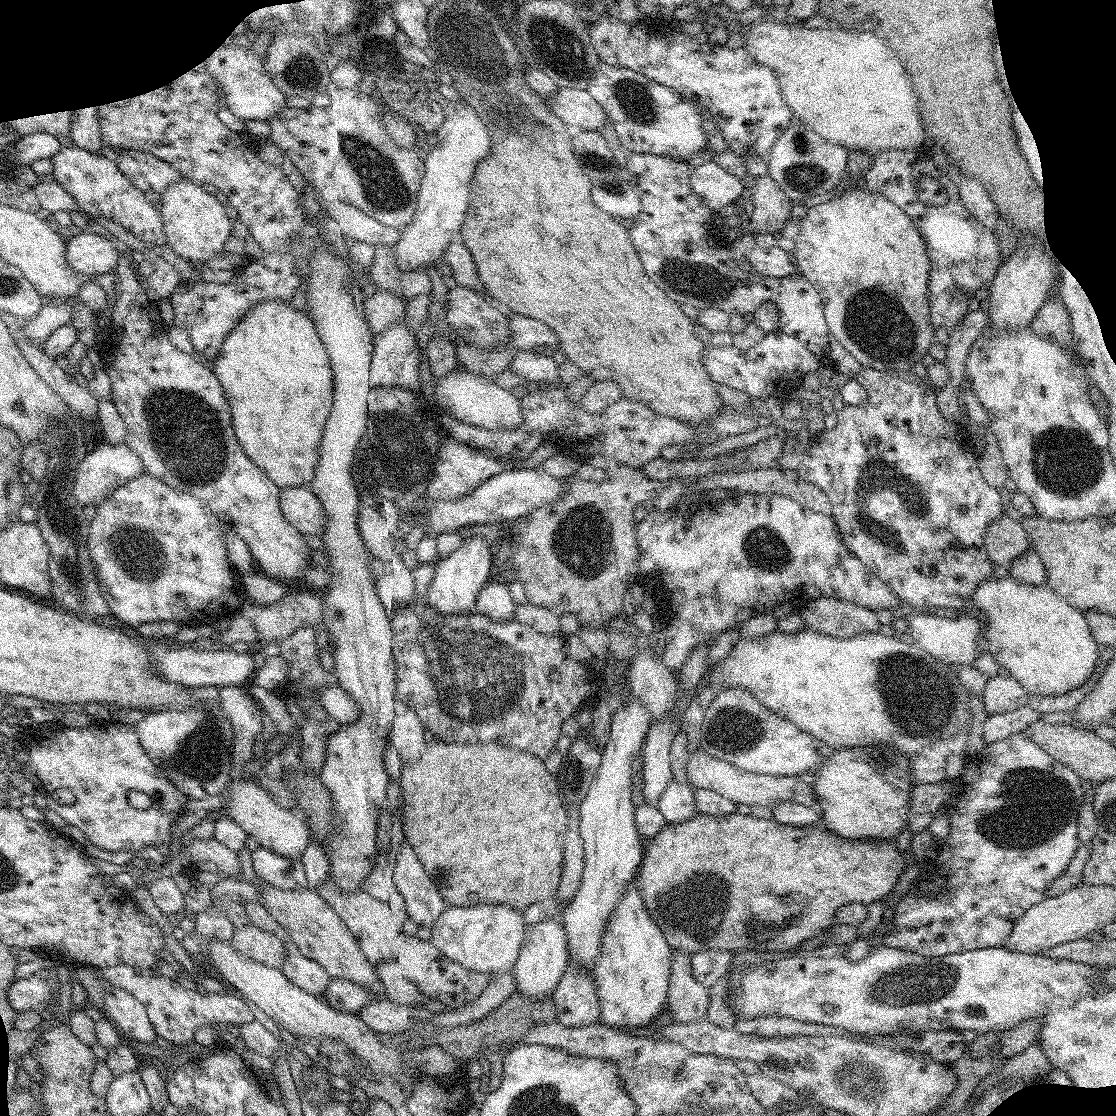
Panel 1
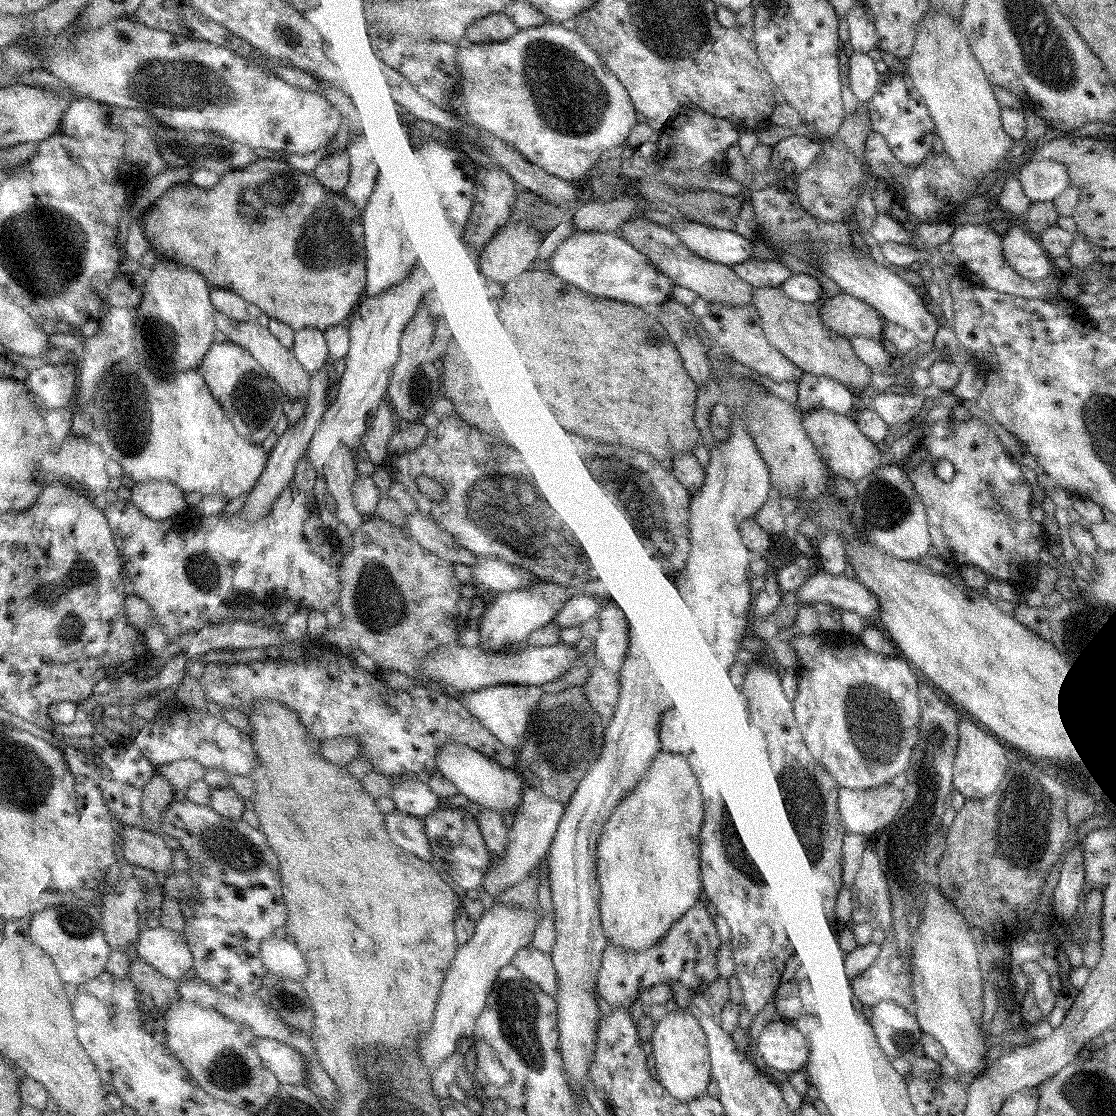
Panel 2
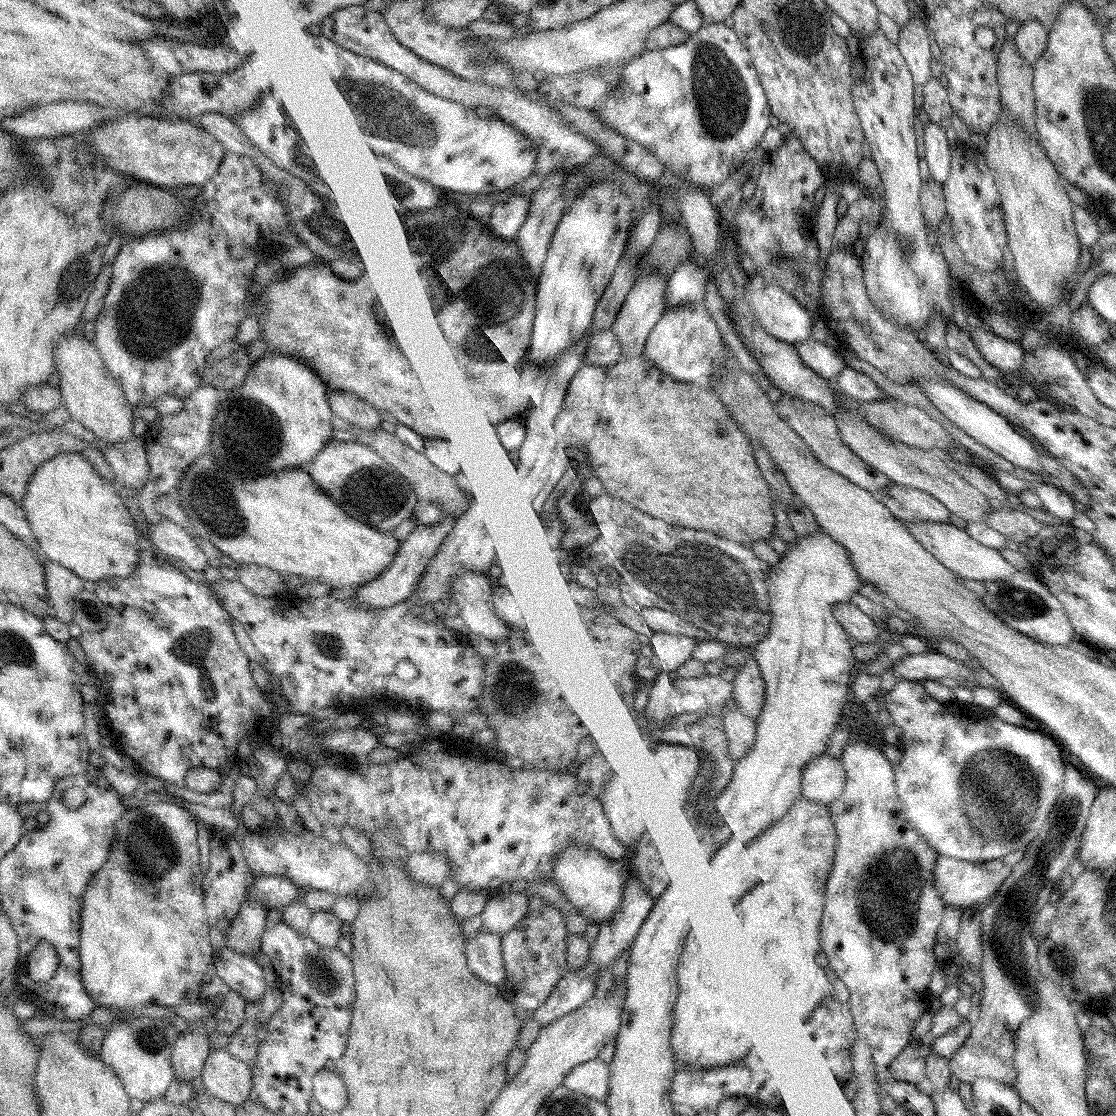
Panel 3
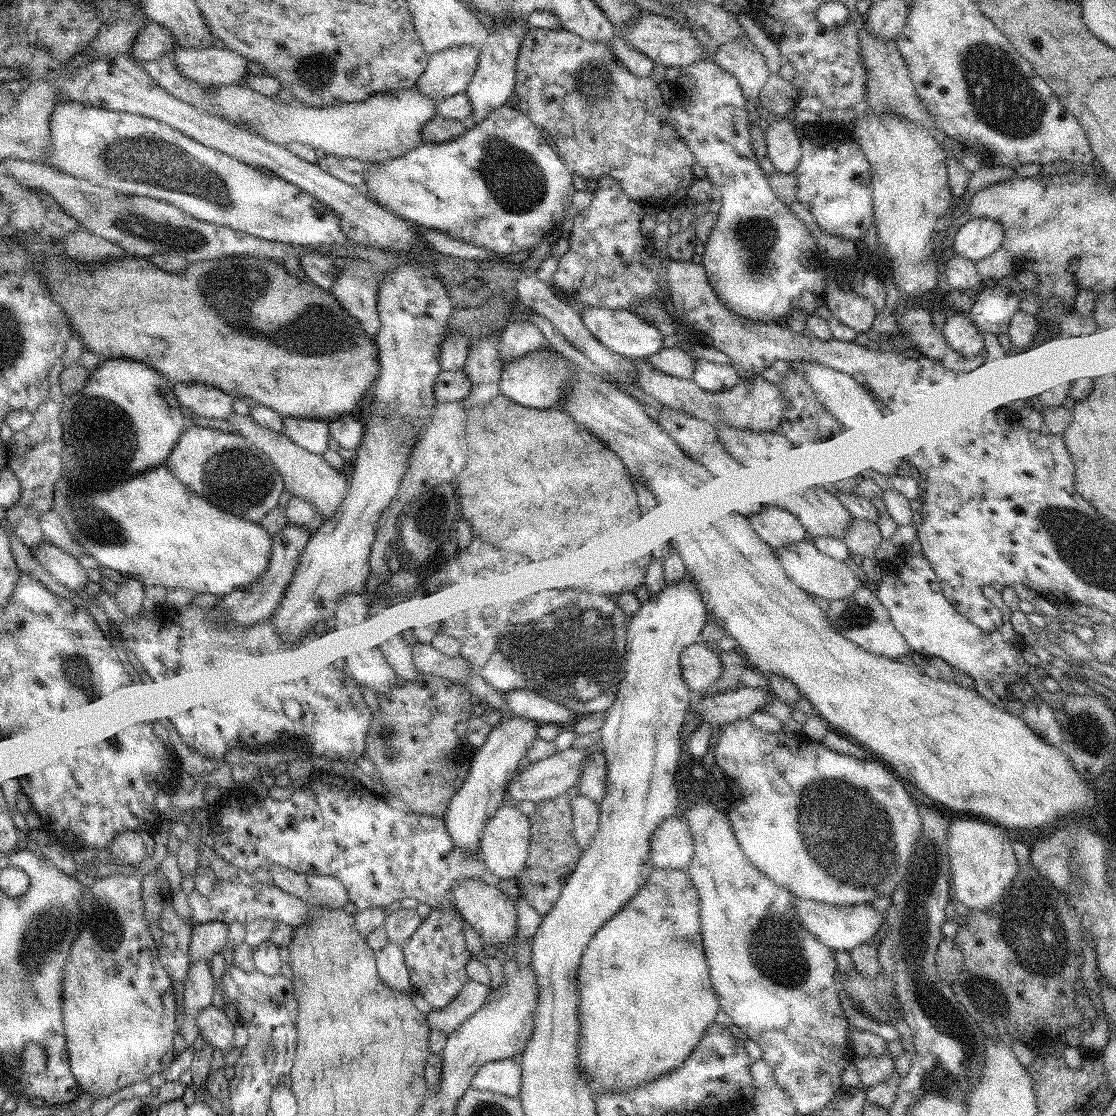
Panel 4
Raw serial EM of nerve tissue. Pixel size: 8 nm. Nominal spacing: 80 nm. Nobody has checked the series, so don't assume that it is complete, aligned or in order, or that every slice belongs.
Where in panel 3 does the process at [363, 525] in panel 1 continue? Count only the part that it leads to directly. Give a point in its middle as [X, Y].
[740, 726]

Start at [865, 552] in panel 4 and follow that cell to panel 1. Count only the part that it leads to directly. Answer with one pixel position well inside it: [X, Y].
[206, 849]

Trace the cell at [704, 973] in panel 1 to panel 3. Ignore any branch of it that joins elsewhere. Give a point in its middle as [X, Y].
[508, 217]

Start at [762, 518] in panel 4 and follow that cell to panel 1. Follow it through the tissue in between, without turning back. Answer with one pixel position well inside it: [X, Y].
[274, 869]

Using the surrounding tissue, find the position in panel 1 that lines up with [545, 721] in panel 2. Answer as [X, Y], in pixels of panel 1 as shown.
[416, 464]

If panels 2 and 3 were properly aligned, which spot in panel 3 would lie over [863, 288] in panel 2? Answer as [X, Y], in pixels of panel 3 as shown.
[938, 400]

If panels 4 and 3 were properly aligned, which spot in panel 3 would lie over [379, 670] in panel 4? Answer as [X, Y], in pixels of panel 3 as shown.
[502, 630]

